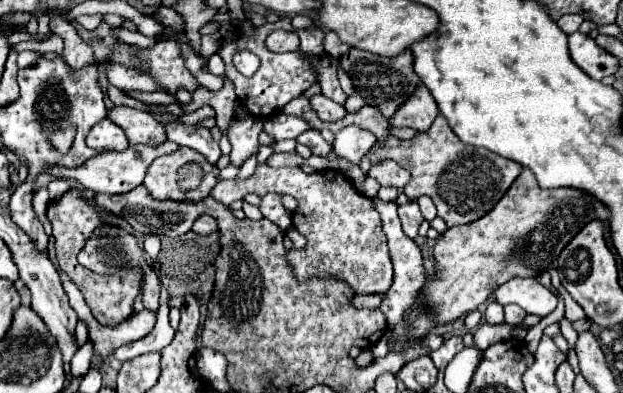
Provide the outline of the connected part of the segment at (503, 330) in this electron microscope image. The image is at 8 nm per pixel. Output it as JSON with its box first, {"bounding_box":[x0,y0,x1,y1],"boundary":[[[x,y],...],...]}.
{"bounding_box":[474,323,512,353],"boundary":[[[482,323],[478,327],[478,345],[474,345],[480,353],[484,353],[488,349],[488,345],[492,343],[498,343],[498,341],[504,341],[504,339],[510,339],[512,337],[512,327],[510,325],[488,325],[488,323]]]}

